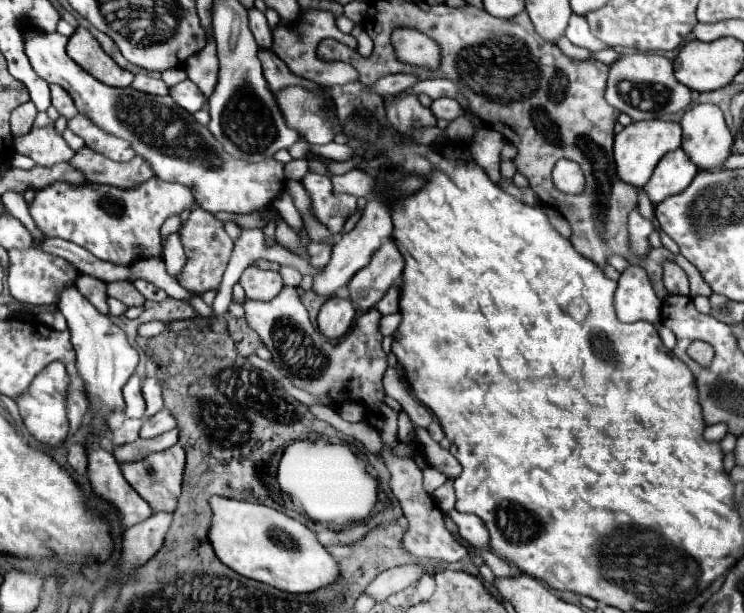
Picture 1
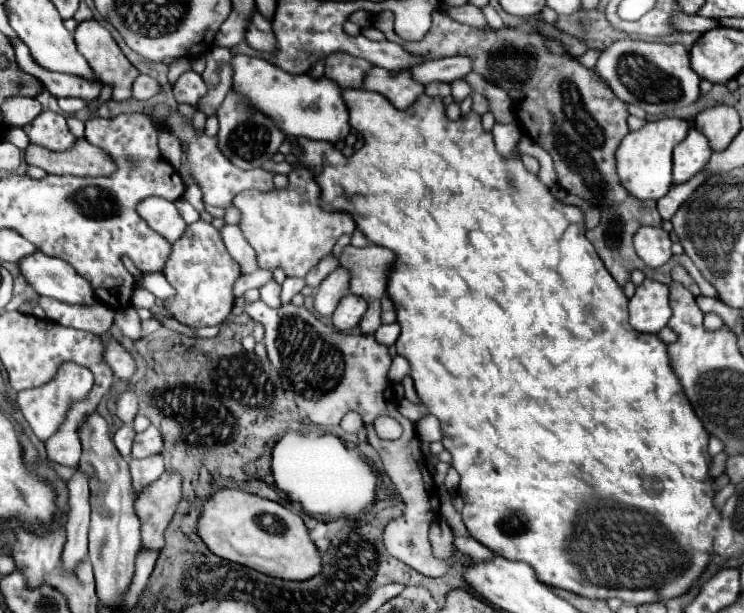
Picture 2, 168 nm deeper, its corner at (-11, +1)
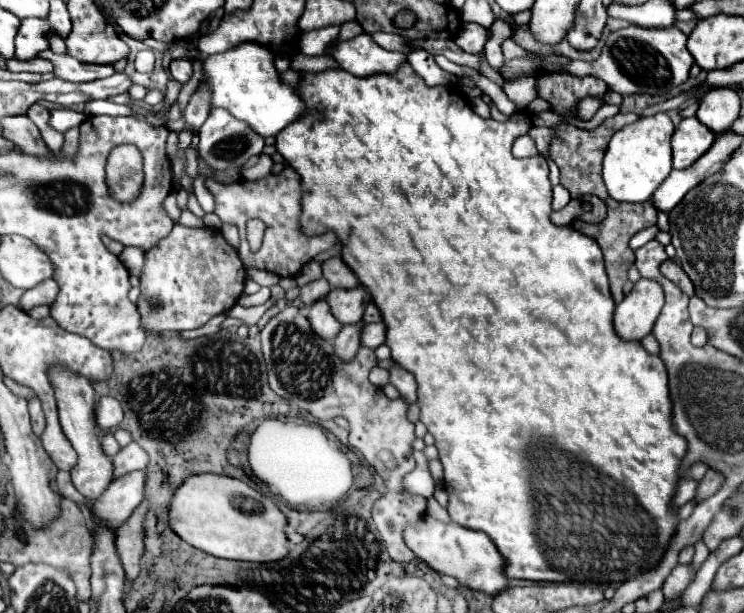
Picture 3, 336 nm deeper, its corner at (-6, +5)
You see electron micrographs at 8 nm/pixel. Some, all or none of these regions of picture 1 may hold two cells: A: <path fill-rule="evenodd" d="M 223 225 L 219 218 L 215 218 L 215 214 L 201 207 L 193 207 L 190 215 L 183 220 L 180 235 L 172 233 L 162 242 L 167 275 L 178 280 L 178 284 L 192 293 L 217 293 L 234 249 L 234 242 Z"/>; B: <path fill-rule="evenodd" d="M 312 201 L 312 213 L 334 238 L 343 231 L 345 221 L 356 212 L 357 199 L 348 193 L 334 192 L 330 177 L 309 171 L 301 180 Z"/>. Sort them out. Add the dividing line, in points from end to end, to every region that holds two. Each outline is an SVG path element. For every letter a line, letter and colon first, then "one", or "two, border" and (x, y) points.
A: two, border (180, 235), (179, 239), (185, 254), (185, 263), (178, 281)
B: one

